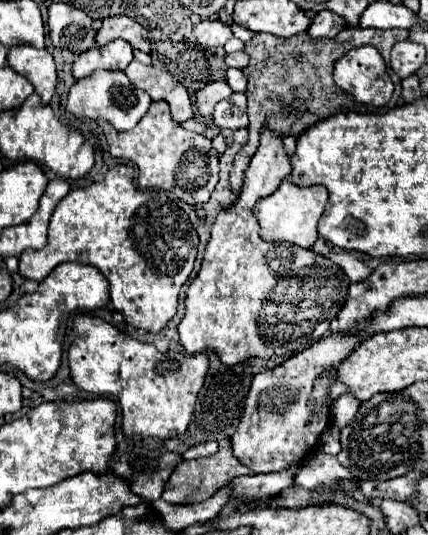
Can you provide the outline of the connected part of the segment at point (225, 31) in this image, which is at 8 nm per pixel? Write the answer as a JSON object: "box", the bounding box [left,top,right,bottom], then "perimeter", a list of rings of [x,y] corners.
{"box":[194,20,232,48],"perimeter":[[[202,20],[194,26],[194,34],[198,38],[198,44],[204,48],[216,48],[224,46],[232,38],[230,24],[224,24],[220,20]]]}

